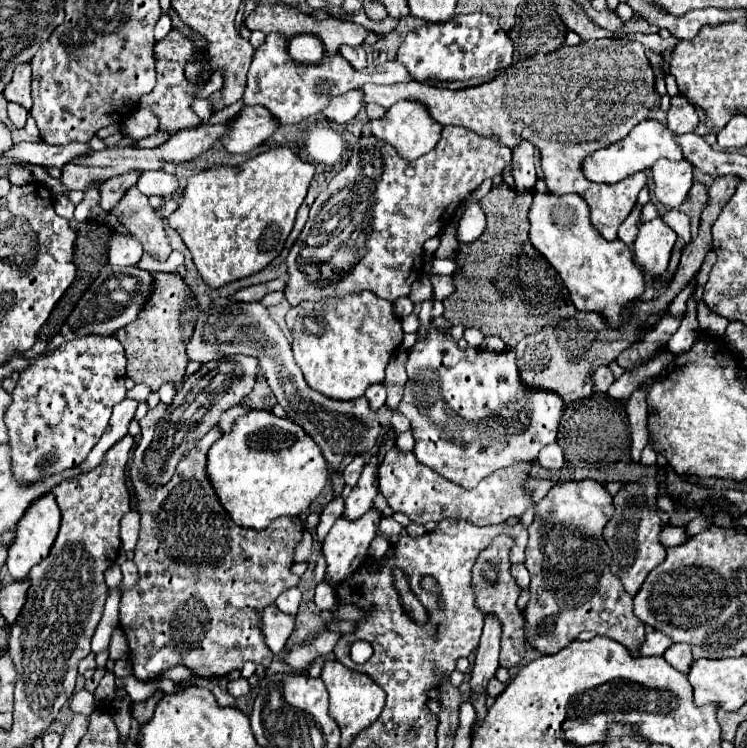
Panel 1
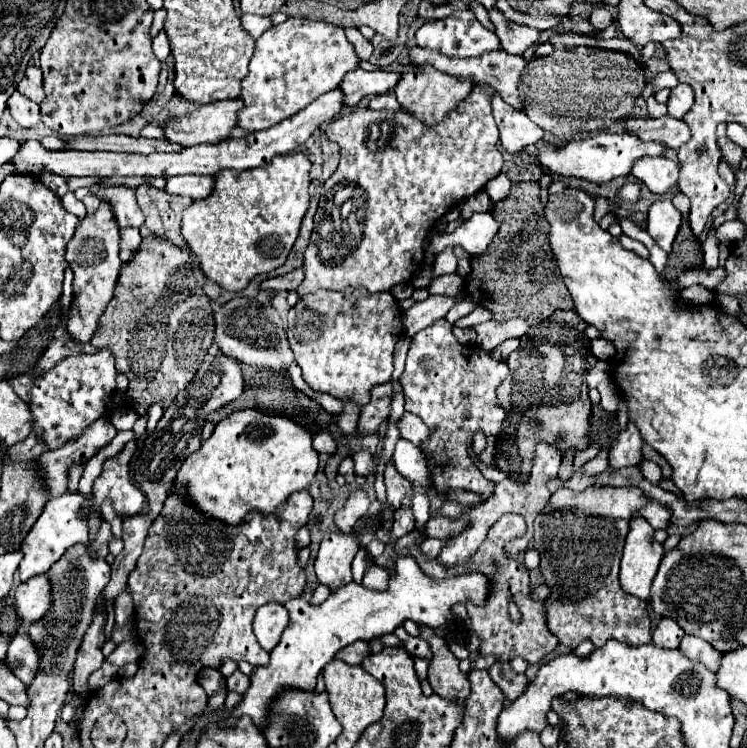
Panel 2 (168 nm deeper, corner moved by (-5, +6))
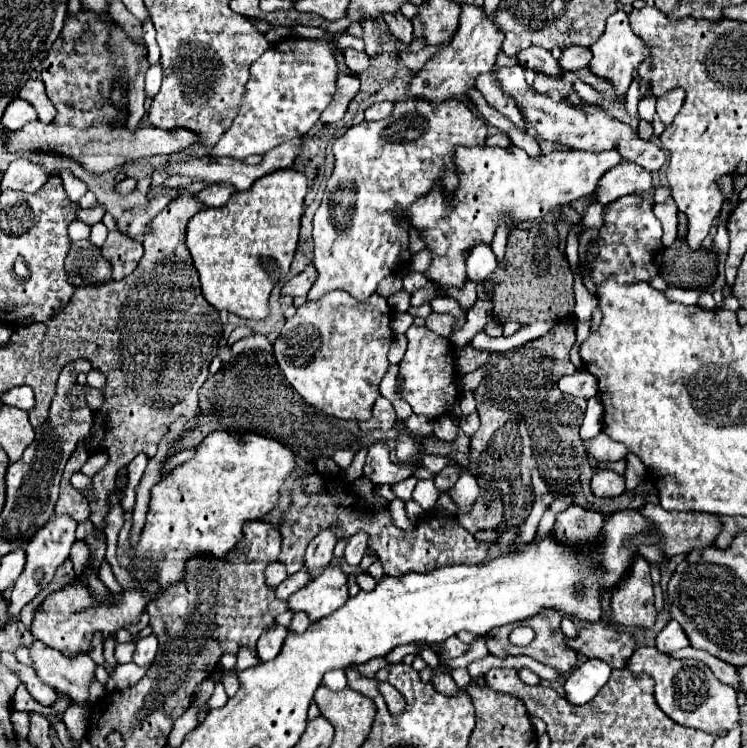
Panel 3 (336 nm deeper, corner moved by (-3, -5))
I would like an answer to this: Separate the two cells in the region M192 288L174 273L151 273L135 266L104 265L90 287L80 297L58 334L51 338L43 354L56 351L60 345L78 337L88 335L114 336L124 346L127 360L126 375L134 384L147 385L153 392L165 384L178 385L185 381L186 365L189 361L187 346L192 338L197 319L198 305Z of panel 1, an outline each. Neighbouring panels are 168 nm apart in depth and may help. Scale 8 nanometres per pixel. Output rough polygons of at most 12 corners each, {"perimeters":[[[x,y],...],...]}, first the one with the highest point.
{"perimeters":[[[104,265],[43,354],[136,321],[152,274]],[[152,274],[136,321],[114,331],[126,375],[157,392],[185,381],[199,310],[192,288]]]}

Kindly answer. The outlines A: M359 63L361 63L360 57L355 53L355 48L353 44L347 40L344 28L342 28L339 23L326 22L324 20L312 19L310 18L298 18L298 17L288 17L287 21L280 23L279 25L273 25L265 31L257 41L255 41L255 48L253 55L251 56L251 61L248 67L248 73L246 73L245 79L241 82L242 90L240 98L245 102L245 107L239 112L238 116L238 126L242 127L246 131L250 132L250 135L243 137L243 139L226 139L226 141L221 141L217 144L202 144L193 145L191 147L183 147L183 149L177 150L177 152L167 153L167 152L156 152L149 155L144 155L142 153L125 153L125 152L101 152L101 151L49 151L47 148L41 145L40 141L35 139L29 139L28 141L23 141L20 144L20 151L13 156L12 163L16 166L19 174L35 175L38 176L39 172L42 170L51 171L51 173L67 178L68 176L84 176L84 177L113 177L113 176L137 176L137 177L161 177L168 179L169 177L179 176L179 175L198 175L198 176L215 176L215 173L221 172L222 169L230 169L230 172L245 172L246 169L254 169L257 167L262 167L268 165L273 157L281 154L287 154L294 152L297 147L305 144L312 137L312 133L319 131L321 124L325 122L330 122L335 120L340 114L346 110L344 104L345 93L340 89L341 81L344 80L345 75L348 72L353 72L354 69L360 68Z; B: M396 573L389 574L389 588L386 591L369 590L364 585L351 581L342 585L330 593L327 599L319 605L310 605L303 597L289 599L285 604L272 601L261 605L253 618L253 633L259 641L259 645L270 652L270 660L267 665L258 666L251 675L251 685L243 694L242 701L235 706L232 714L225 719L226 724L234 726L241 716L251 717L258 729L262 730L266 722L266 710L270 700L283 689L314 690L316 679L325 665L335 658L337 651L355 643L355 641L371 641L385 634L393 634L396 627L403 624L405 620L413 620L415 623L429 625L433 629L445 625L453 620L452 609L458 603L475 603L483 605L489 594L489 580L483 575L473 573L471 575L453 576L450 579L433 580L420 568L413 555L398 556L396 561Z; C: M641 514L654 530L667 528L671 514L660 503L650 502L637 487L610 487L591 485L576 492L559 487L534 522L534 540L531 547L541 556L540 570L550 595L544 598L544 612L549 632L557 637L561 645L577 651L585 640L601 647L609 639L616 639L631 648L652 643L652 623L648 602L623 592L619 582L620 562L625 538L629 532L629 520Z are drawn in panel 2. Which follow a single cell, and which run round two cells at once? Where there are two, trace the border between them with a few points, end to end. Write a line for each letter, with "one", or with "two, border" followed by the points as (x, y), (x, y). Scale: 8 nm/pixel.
A: two, border (339, 88), (336, 87), (323, 92), (294, 115), (284, 118), (271, 127), (250, 132)
B: two, border (284, 604), (288, 621), (277, 644), (269, 651)
C: one

